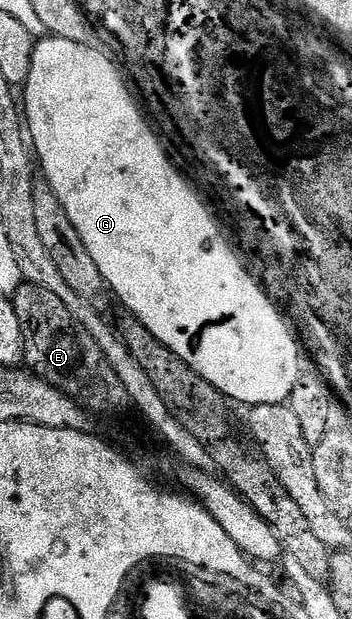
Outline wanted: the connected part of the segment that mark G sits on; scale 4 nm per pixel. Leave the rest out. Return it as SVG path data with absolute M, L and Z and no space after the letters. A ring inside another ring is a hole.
M42 37L36 40L30 75L23 84L23 91L25 91L23 119L27 124L27 135L31 140L31 147L35 152L40 174L41 171L45 174L42 175L44 182L49 183L55 197L59 199L63 209L66 210L67 217L78 231L83 245L94 258L95 265L99 267L99 273L104 279L104 286L109 291L113 290L121 298L122 305L129 310L128 314L140 321L152 338L158 339L164 347L171 349L171 353L178 355L196 375L203 377L228 400L235 399L239 403L249 404L249 407L284 404L287 399L285 379L294 381L308 374L318 374L318 364L316 362L314 362L315 364L304 363L301 360L301 347L297 344L297 339L293 336L288 321L277 312L276 305L265 296L264 289L249 276L248 269L241 264L240 257L242 256L235 250L231 239L217 234L215 217L210 204L206 200L204 203L193 192L192 185L177 172L177 167L169 160L164 145L157 140L156 133L149 128L148 121L141 116L142 108L134 99L134 92L123 71L122 75L120 69L113 64L112 57L107 52L100 51L93 43L80 43L56 37Z

